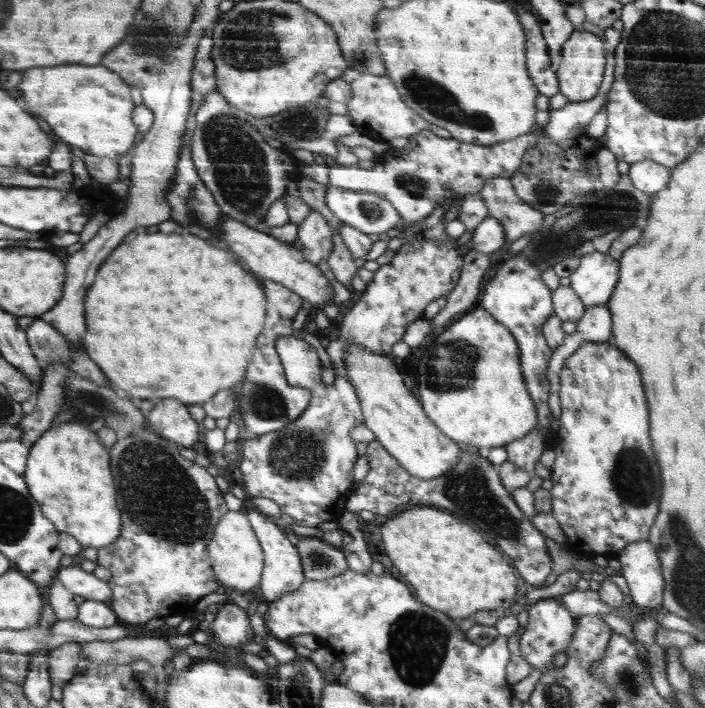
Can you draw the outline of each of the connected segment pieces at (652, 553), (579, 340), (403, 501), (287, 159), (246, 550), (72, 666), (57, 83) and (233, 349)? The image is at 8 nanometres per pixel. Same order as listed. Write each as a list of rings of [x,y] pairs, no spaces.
[[[644,539],[628,545],[615,555],[621,565],[620,573],[626,579],[630,588],[632,605],[638,606],[643,611],[659,609],[664,605],[664,568],[661,566],[660,556],[653,544]]]
[[[607,305],[585,307],[584,314],[576,321],[576,330],[572,334],[565,334],[564,343],[552,351],[548,362],[550,382],[548,407],[554,410],[554,418],[561,417],[559,374],[565,358],[573,354],[584,342],[611,342],[611,326],[612,317]]]
[[[376,439],[369,442],[366,446],[366,458],[370,469],[366,477],[362,480],[362,485],[356,489],[354,496],[350,497],[346,510],[358,514],[360,510],[370,510],[374,514],[382,514],[382,516],[393,516],[404,512],[412,507],[433,506],[437,509],[450,510],[452,514],[458,514],[458,518],[462,518],[462,522],[470,522],[474,524],[478,530],[482,530],[482,534],[486,534],[486,538],[490,538],[490,542],[494,542],[494,546],[506,544],[506,556],[517,568],[518,574],[522,576],[526,584],[542,584],[550,570],[552,570],[552,560],[548,556],[546,547],[546,536],[534,525],[530,519],[522,513],[522,510],[516,506],[516,502],[512,500],[512,496],[508,494],[504,483],[502,482],[500,470],[492,465],[488,459],[482,457],[478,453],[477,448],[468,448],[466,453],[461,454],[461,460],[450,472],[442,474],[434,479],[422,479],[410,474],[402,465],[394,458]]]
[[[217,90],[204,96],[194,114],[196,126],[191,132],[194,163],[202,182],[226,217],[262,229],[262,232],[290,244],[298,240],[298,225],[288,221],[276,227],[266,226],[266,216],[269,216],[270,206],[287,193],[288,182],[298,182],[301,178],[300,161],[283,148],[268,146],[258,130],[248,123],[247,116],[248,113],[232,106]]]
[[[244,509],[232,511],[222,516],[216,525],[216,532],[208,543],[208,554],[212,560],[214,573],[222,585],[232,589],[240,588],[240,592],[250,591],[250,588],[258,586],[262,571],[262,550],[248,516],[244,516]]]
[[[71,642],[50,652],[53,685],[65,687],[77,676],[77,666],[84,657],[83,642]]]
[[[68,64],[56,68],[28,70],[20,84],[26,110],[52,124],[66,142],[84,148],[88,154],[118,158],[128,152],[136,140],[133,122],[134,102],[128,84],[106,66]]]
[[[144,234],[134,238],[130,244],[120,246],[114,250],[114,258],[102,266],[98,282],[94,290],[90,290],[88,298],[88,312],[90,312],[90,332],[86,340],[86,348],[90,356],[104,368],[104,372],[110,376],[110,383],[116,390],[135,401],[150,399],[159,401],[165,398],[175,398],[188,404],[202,404],[216,396],[221,390],[238,387],[242,376],[252,362],[252,346],[256,346],[256,338],[260,336],[266,320],[266,296],[260,278],[256,278],[250,270],[242,268],[234,254],[226,248],[216,248],[208,242],[204,242],[198,236],[180,236],[180,234]]]

